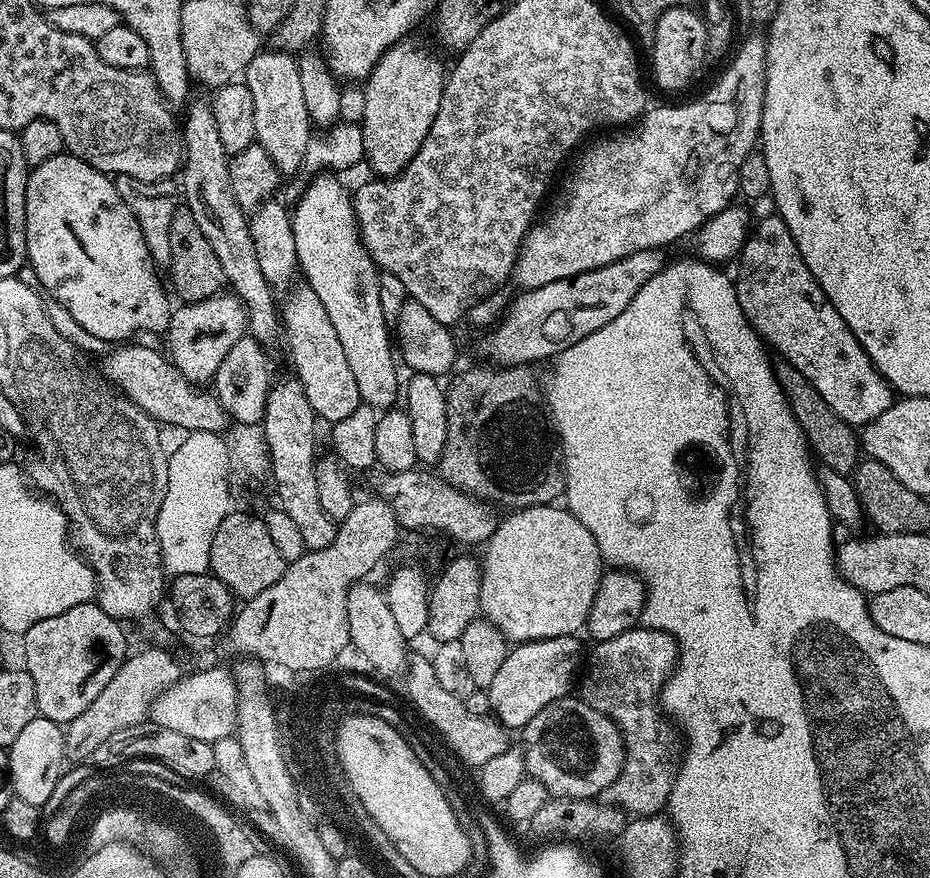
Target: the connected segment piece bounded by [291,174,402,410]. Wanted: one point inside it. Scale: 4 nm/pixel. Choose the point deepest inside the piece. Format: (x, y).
(339, 269)

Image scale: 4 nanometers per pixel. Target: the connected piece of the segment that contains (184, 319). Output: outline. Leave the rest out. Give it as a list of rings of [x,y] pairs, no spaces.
[[[217,294],[199,300],[193,304],[184,302],[171,309],[166,355],[191,384],[208,386],[218,374],[218,366],[222,366],[222,358],[230,354],[230,346],[238,342],[248,332],[248,312],[244,303],[234,294]]]

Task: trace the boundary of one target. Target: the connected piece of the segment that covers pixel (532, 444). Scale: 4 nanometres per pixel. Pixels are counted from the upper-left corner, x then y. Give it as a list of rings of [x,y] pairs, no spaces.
[[[528,366],[487,367],[468,368],[461,376],[453,375],[452,385],[447,385],[446,446],[438,465],[440,479],[504,510],[556,504],[564,496],[564,452],[560,448],[560,437],[542,407],[542,388],[536,385],[533,369]]]

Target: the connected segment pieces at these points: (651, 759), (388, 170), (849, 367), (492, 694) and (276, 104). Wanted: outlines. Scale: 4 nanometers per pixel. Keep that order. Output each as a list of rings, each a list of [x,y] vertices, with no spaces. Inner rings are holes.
[[[635,626],[617,637],[610,638],[609,641],[597,643],[593,648],[592,657],[589,660],[587,657],[586,660],[588,673],[585,674],[584,681],[581,679],[578,684],[579,695],[590,706],[594,706],[594,710],[606,714],[606,718],[610,718],[614,726],[618,726],[624,739],[624,768],[609,786],[607,799],[617,806],[622,806],[625,813],[633,817],[655,816],[667,805],[670,790],[676,781],[676,769],[679,768],[682,759],[682,744],[678,739],[677,729],[669,723],[660,707],[660,691],[676,666],[676,640],[669,632],[660,632],[657,628],[647,626]]]
[[[405,38],[386,54],[374,66],[374,70],[363,81],[362,89],[366,98],[365,116],[360,124],[364,143],[364,160],[380,178],[400,175],[404,167],[418,154],[434,118],[438,106],[442,106],[446,64],[432,52],[427,52],[412,38]]]
[[[780,215],[762,218],[749,231],[739,262],[740,277],[734,280],[738,302],[765,345],[802,370],[810,386],[826,398],[826,406],[846,423],[863,426],[874,422],[878,414],[886,414],[894,402],[894,389],[872,365],[850,326],[842,322],[842,314],[834,310],[822,286],[810,274]]]
[[[560,635],[515,645],[486,690],[495,719],[509,730],[522,730],[542,707],[569,695],[576,682],[578,664],[582,662],[578,641],[576,636]]]
[[[261,50],[248,64],[242,83],[250,90],[250,98],[254,98],[256,143],[263,146],[266,154],[270,154],[281,177],[295,177],[314,135],[314,125],[307,114],[302,94],[299,59],[291,52]]]

